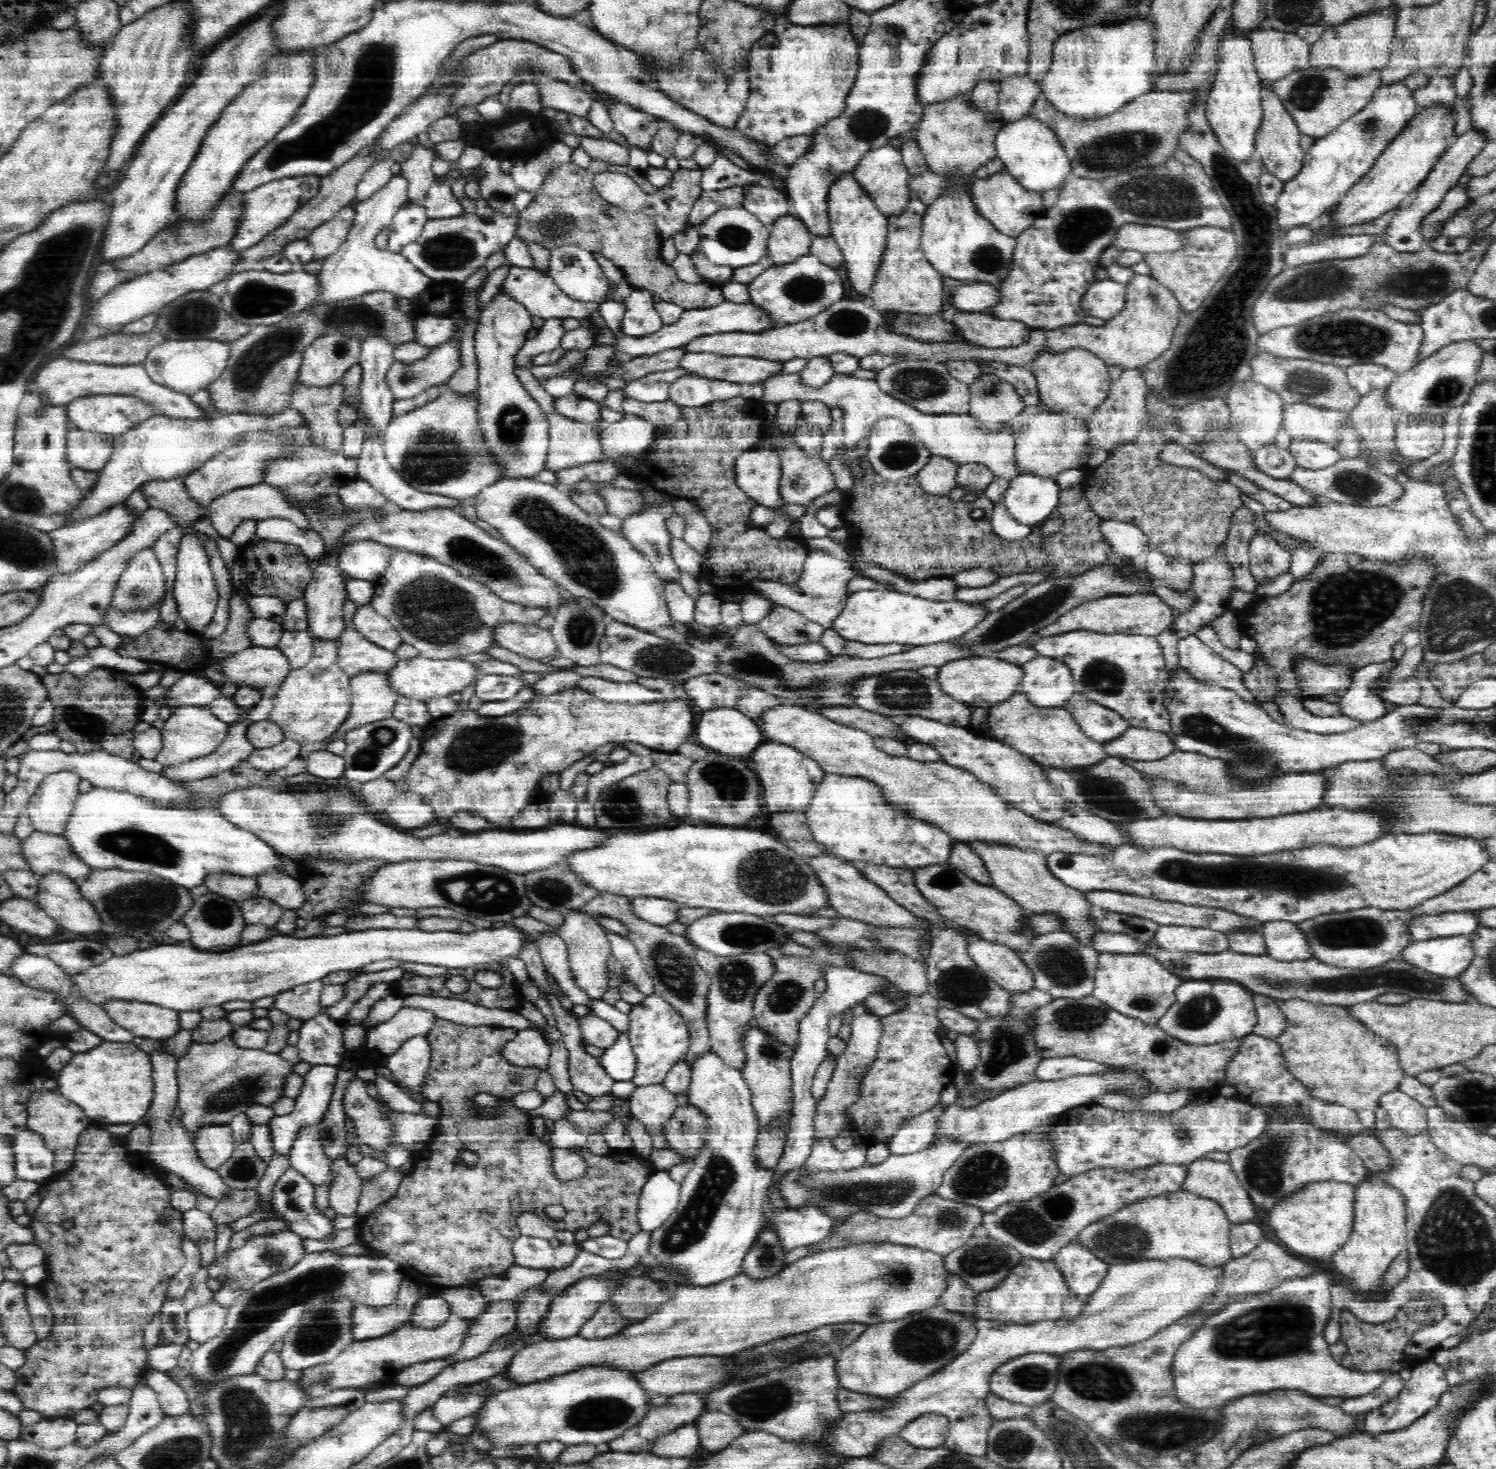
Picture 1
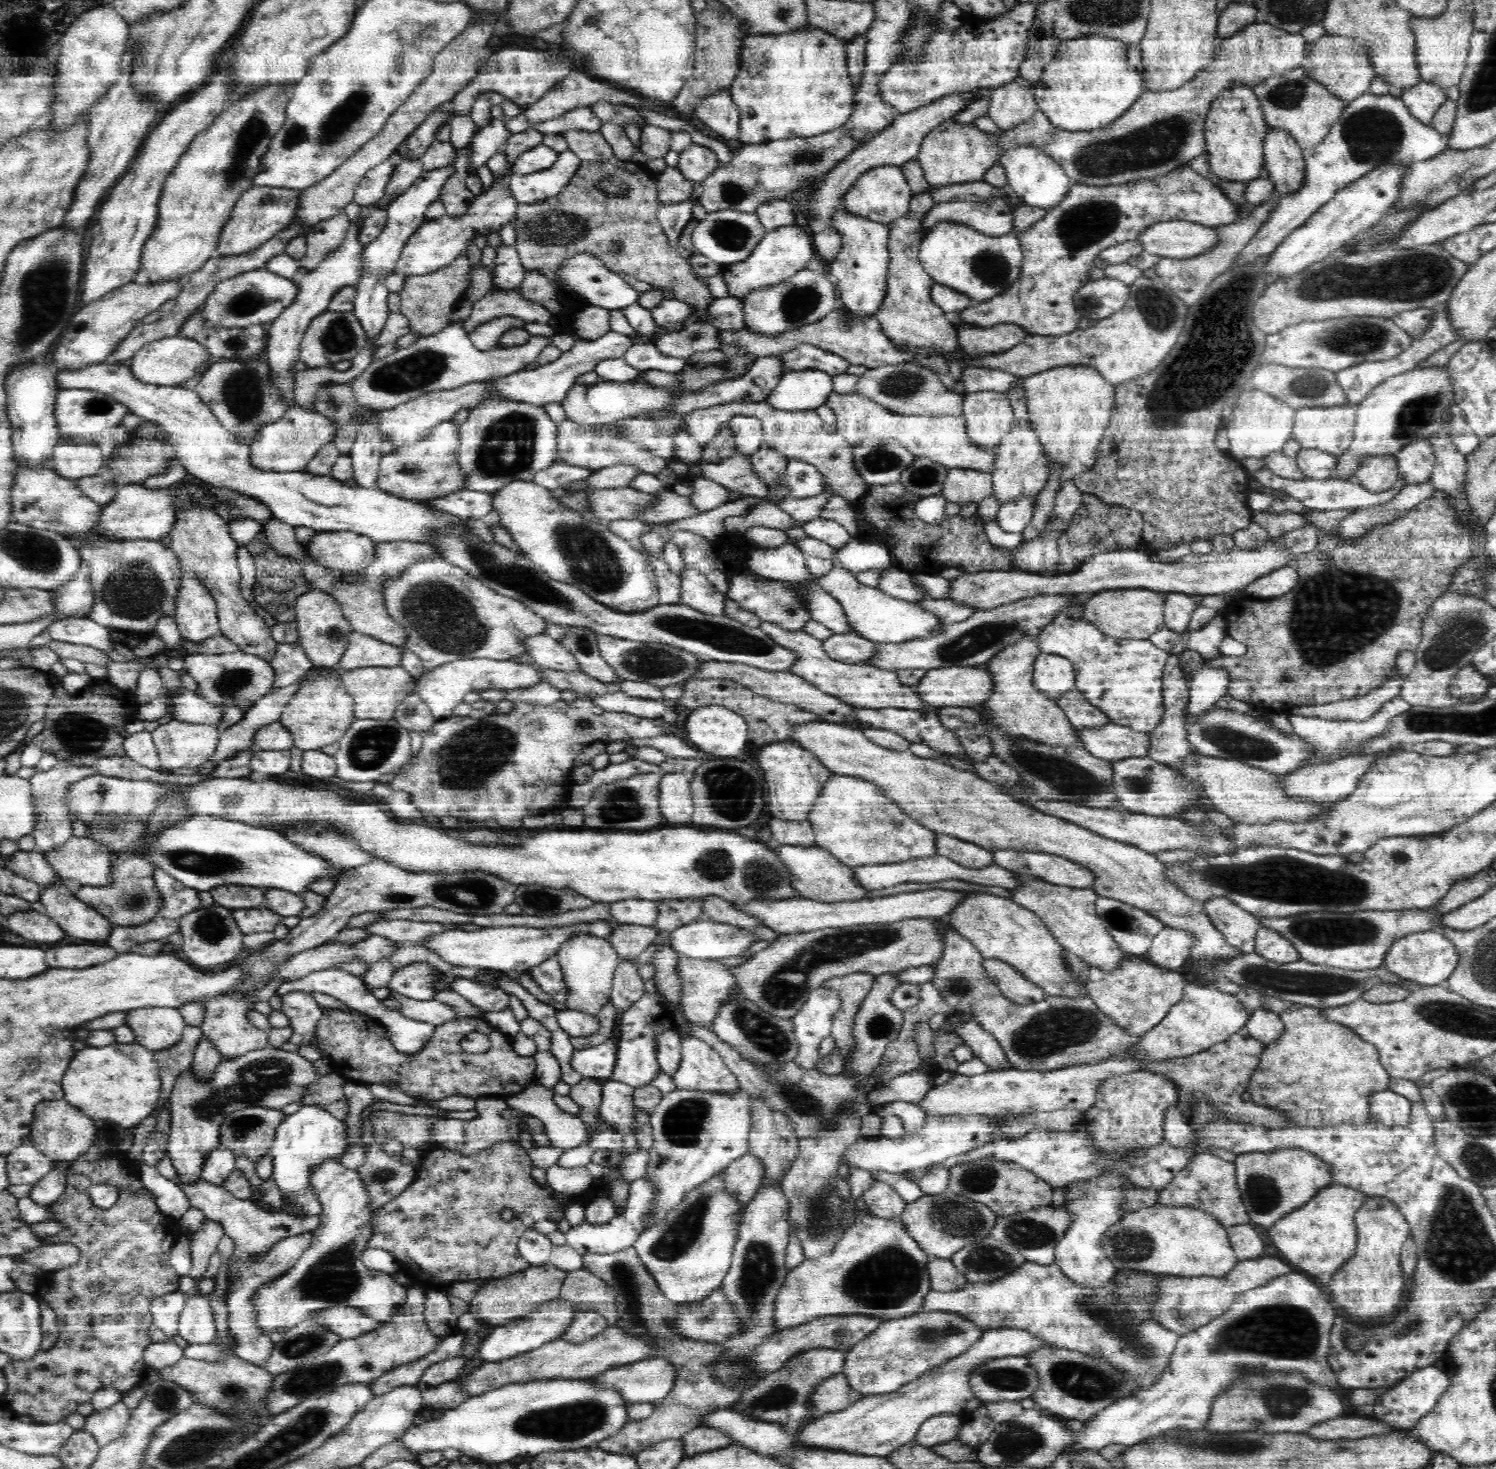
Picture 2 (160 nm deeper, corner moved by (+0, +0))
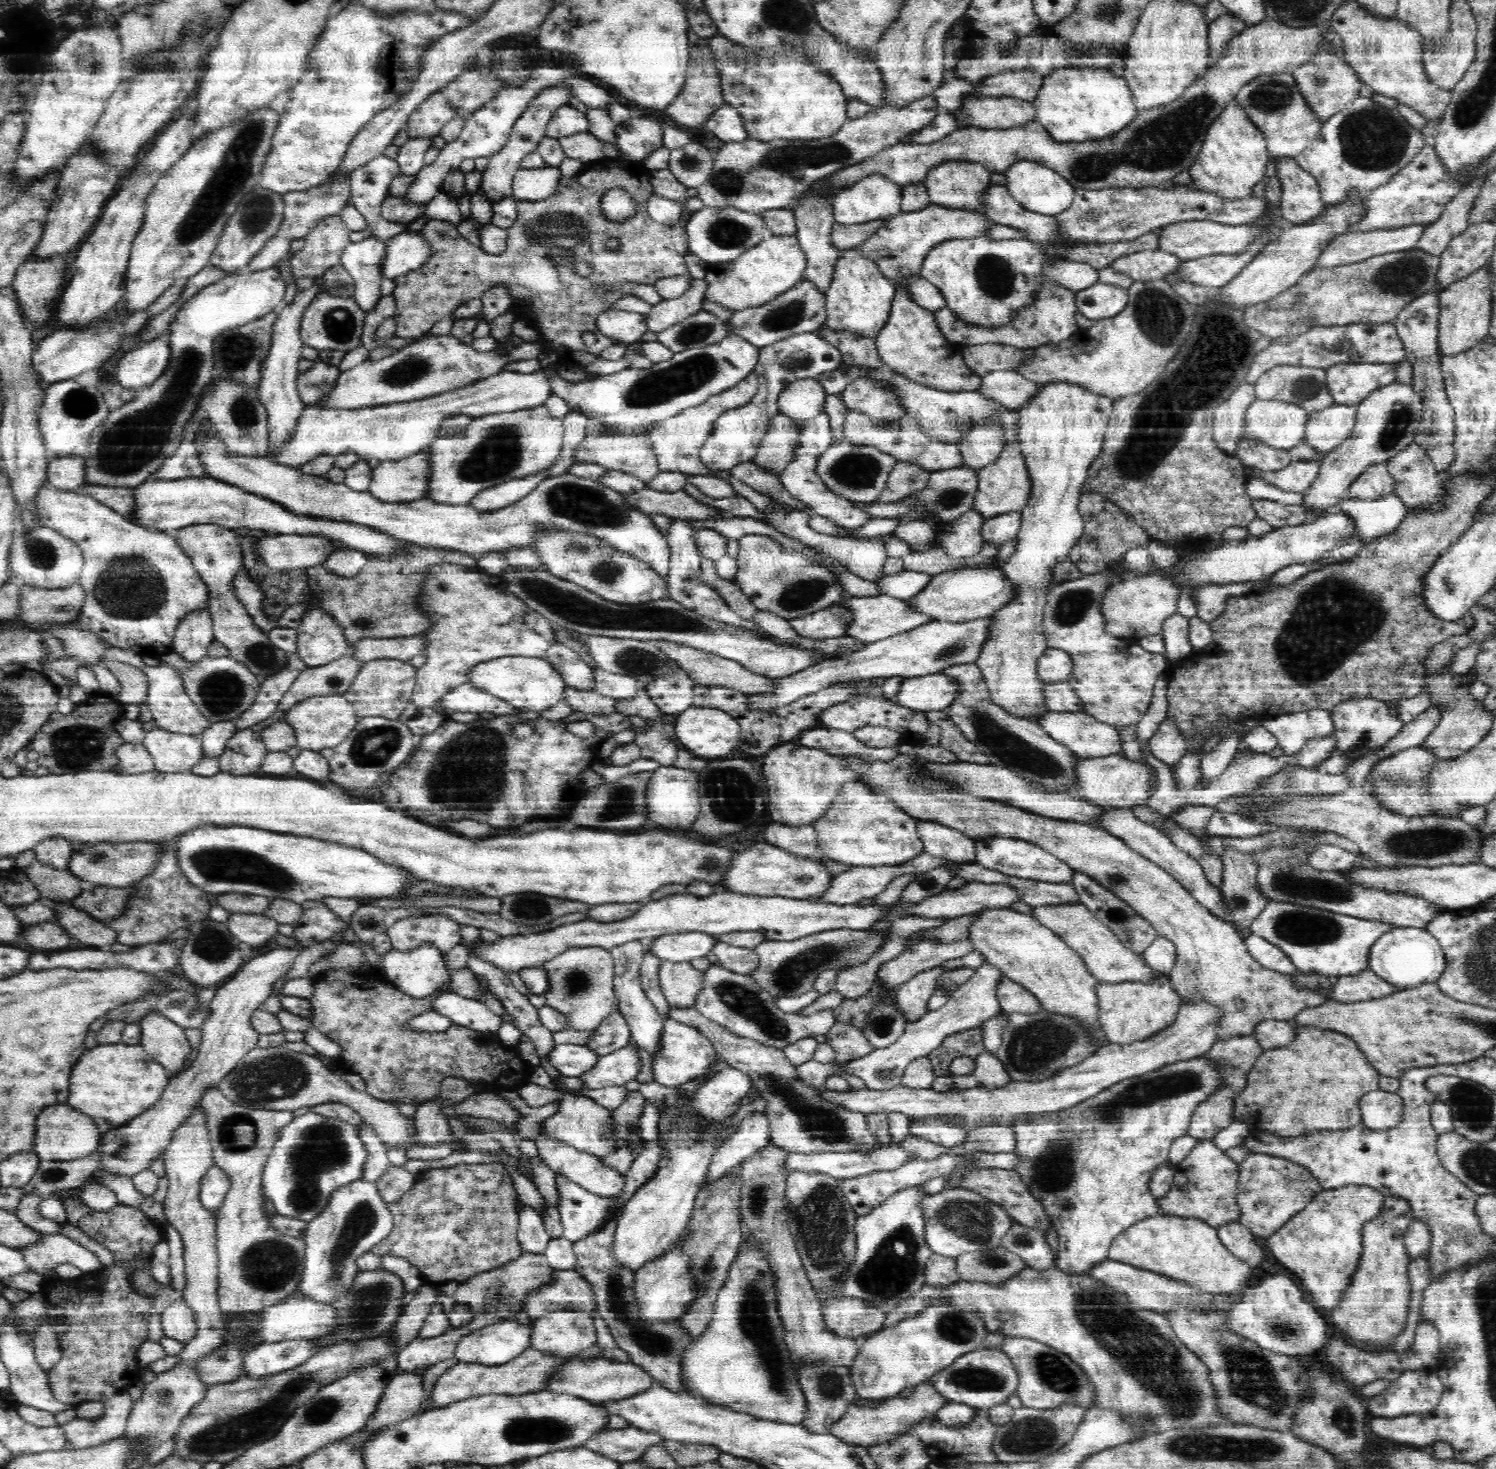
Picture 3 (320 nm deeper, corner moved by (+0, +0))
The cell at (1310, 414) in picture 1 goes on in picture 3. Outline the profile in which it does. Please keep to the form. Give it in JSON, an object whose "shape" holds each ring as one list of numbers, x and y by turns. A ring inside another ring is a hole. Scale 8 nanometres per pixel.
{"shape":[[1336,404,1310,411,1305,418,1304,442,1321,453,1338,448,1354,430,1357,405]]}

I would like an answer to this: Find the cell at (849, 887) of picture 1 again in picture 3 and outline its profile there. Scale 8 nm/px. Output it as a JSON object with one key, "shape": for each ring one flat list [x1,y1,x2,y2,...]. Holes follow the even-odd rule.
{"shape":[[767,842,754,844,738,856,726,870,728,892,738,894,758,894,771,897,807,899,826,894,836,875,823,861,808,856,794,855,783,847,772,846]]}

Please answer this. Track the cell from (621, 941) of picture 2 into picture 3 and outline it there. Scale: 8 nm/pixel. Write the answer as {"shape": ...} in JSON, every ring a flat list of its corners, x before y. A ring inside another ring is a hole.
{"shape":[[640,939,630,940,630,942,620,944,620,946,616,946,616,948,612,948,609,951,613,956,615,964,613,987,614,993,616,993,616,997,618,998,616,1008,620,1011,620,1015,626,1018,626,1023,630,1027,632,1041,646,1054,652,1054,660,1050,666,1019,658,1013,652,1002,645,996,642,983,640,983,640,964,642,964,642,958,644,958,647,948,648,941]]}

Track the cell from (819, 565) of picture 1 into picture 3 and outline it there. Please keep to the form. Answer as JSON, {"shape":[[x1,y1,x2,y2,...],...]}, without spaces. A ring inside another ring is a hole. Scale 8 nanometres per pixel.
{"shape":[[846,594,838,603,852,611,852,622,850,622,846,634,862,643,871,643,876,642,877,639,890,638,894,634,902,634,902,632,914,630,914,628,933,620,929,614,920,614,915,612,915,610,911,610,910,602,887,595,856,598]]}

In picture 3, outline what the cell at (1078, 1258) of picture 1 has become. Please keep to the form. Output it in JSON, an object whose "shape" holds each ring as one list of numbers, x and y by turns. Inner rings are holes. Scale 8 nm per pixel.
{"shape":[[1201,1056,1120,1081,1082,1106,1019,1118,1012,1124,1016,1137,1016,1148,1012,1152,1022,1157,1022,1164,1014,1169,1046,1207,1049,1222,1055,1226,1058,1236,1055,1266,1058,1269,1073,1275,1090,1274,1092,1266,1107,1260,1109,1246,1116,1235,1133,1223,1162,1212,1158,1199,1149,1191,1150,1178,1158,1166,1170,1159,1173,1141,1188,1135,1193,1110,1217,1089,1218,1083,1216,1067]]}

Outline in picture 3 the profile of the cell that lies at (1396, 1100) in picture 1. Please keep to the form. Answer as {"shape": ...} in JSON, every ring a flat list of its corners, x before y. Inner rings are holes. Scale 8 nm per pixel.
{"shape":[[1372,1090,1359,1100,1362,1120,1369,1132,1384,1132,1403,1119,1403,1098,1385,1090]]}

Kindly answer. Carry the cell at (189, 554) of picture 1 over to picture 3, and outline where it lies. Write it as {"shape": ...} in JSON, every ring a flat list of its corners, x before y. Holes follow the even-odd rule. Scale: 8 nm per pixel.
{"shape":[[189,611,181,619,173,635,174,652,190,663,196,663,207,656,208,647,214,642,215,635,211,611]]}

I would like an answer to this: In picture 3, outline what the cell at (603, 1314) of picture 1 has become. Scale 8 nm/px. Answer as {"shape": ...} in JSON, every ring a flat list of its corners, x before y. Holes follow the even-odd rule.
{"shape":[[564,1309,534,1320,530,1348,565,1355,585,1350,596,1342,596,1327,590,1313]]}

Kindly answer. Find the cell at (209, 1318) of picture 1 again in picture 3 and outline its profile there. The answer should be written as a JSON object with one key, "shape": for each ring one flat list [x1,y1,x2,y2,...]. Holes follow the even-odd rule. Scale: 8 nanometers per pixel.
{"shape":[[181,1298,161,1314,161,1327,166,1337,187,1343,198,1336,198,1321,194,1307]]}

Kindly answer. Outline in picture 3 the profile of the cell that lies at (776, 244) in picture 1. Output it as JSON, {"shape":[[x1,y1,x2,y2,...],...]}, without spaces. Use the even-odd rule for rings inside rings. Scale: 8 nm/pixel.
{"shape":[[768,235,756,246,745,250,736,260,709,264,703,278,707,282,705,300,734,311,762,305,796,286,803,279,806,268,807,255,796,235]]}

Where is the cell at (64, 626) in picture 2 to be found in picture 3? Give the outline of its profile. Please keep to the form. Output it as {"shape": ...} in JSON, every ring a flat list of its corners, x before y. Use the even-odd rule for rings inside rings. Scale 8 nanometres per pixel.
{"shape":[[106,642,107,651,113,660,122,662,140,668,144,671,148,679,149,686,147,690,147,707,152,713,152,718,156,722,157,728,164,730,178,731,180,734,202,734,211,724,200,714,199,707,187,695,184,688,183,678,180,672,170,665,153,665,148,666,143,662,143,658,138,656,136,652,124,650,124,648,116,648,109,646]]}

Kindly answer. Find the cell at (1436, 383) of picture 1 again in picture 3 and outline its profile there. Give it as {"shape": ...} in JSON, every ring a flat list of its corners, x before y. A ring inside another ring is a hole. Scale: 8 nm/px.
{"shape":[[1389,383,1368,394,1357,405,1356,422,1352,434,1335,448,1325,453,1314,482,1303,493,1307,515,1312,510,1327,510,1328,514,1340,512,1340,500,1346,498,1350,485,1369,466,1390,461,1395,454,1415,442,1415,434,1422,426,1421,398,1415,394,1412,384]]}

